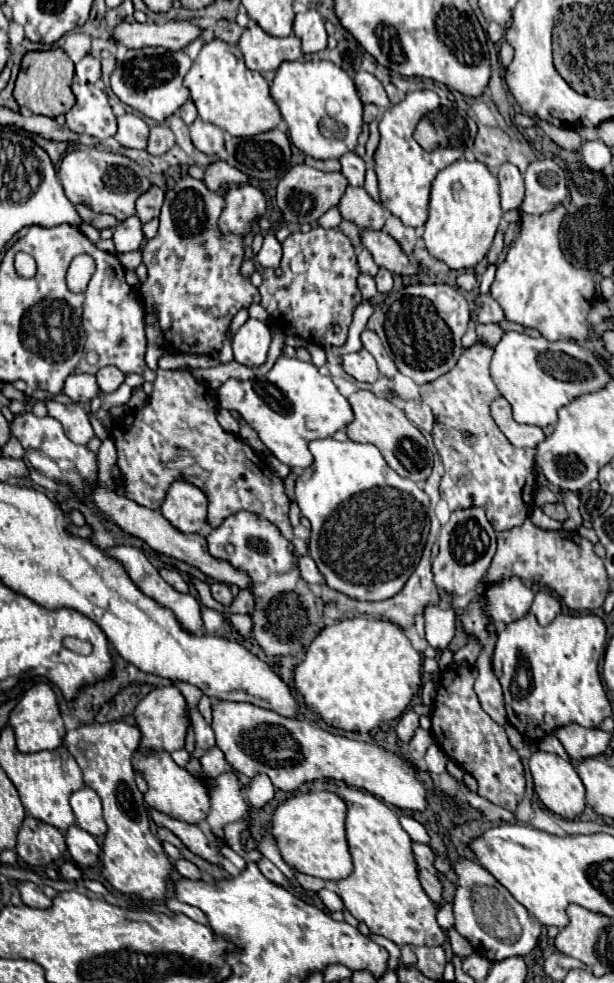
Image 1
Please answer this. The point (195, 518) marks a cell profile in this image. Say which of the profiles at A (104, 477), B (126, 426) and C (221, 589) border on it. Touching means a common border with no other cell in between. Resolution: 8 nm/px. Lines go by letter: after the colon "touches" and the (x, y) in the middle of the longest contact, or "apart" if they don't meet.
A: touches (175, 527)
B: touches (197, 487)
C: apart

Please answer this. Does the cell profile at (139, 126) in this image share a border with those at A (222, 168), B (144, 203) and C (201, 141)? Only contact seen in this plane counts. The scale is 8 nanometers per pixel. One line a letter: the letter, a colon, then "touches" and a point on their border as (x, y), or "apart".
A: apart
B: apart
C: apart

